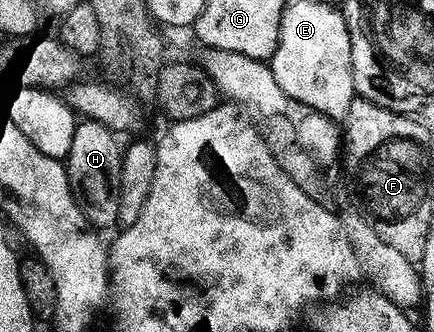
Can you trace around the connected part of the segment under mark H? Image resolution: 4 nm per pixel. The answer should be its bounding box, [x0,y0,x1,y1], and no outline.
[66,119,122,230]

